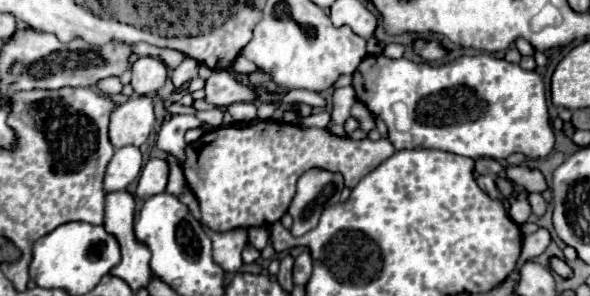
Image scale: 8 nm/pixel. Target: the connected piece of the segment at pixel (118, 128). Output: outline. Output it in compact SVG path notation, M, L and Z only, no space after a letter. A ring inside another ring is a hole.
M150 96L130 98L110 116L110 142L114 148L128 144L142 146L154 126L154 102Z

